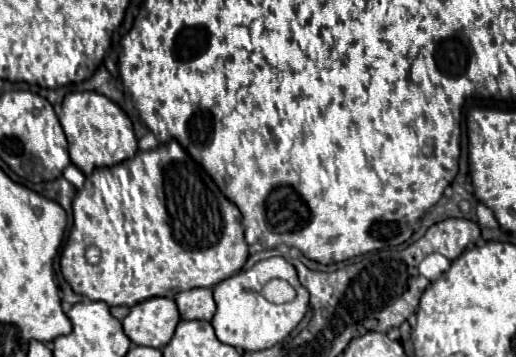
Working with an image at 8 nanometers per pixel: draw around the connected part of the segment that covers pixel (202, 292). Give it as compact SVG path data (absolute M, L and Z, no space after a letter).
M193 288L175 296L183 320L211 320L215 316L215 300L211 288Z

